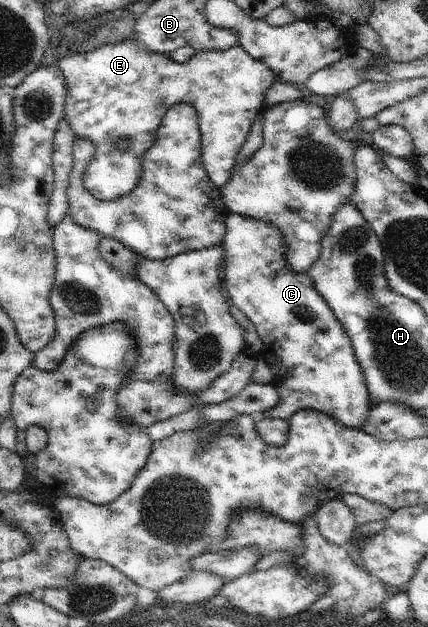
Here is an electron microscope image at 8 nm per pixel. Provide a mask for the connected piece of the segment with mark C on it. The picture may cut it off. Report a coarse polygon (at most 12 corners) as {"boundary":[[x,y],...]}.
{"boundary":[[230,214],[224,292],[255,323],[279,404],[351,428],[353,343],[284,234]]}

